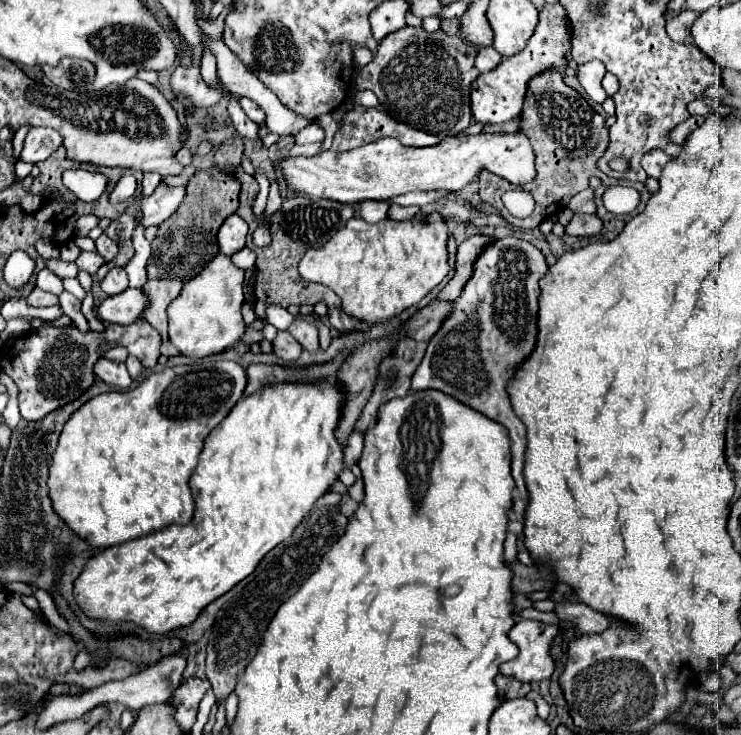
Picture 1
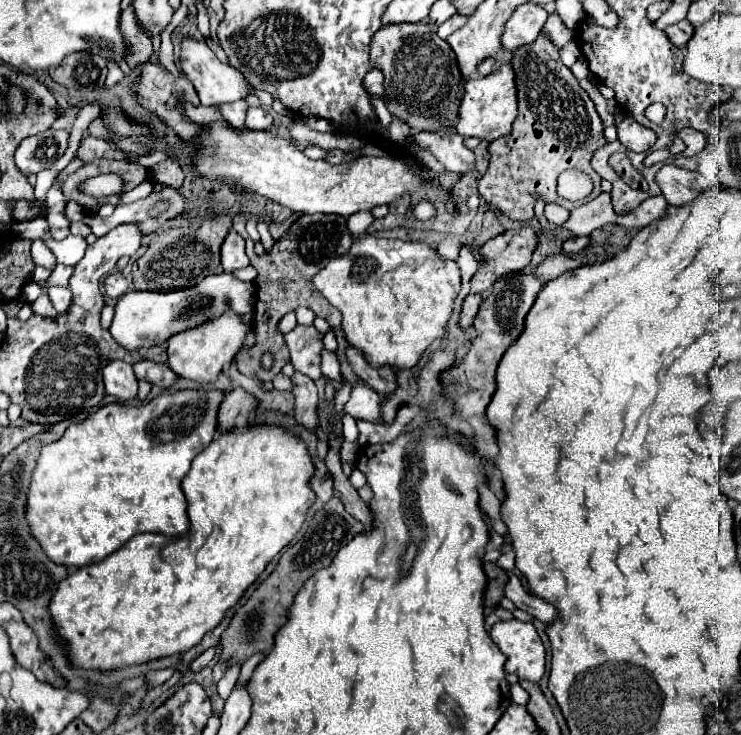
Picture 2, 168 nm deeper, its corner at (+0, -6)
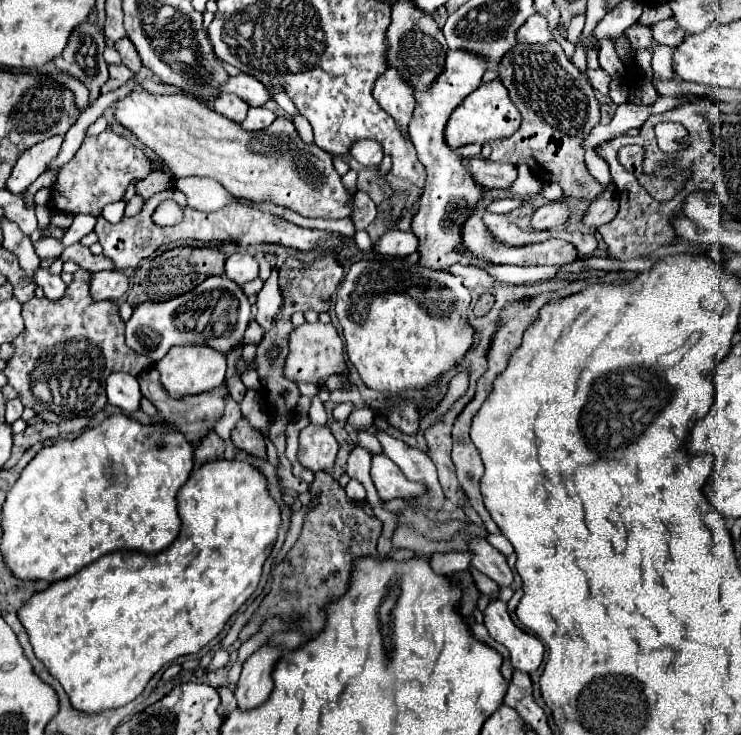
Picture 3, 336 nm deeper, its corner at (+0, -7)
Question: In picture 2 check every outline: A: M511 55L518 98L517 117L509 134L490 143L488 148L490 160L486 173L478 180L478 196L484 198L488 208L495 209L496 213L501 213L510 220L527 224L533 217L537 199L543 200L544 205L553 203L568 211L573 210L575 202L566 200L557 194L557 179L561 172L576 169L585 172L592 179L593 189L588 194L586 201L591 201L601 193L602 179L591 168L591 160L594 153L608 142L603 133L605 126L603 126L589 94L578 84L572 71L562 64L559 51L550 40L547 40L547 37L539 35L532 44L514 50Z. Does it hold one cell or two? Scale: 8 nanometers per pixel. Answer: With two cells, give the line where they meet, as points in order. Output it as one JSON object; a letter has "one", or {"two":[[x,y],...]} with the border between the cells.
{"A":"one"}

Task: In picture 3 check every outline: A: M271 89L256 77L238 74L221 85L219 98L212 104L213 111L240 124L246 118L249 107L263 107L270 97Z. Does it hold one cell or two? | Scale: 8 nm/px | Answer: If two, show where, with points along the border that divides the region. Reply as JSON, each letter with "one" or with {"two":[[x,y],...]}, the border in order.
{"A":{"two":[[219,96],[225,92],[232,92],[249,106]]}}

